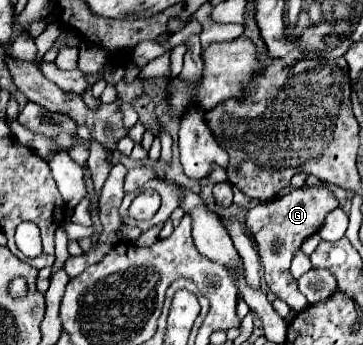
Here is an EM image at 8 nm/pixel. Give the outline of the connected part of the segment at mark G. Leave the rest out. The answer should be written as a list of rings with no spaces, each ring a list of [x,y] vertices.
[[[319,181],[315,185],[303,185],[299,189],[293,189],[281,197],[275,197],[275,201],[269,201],[267,205],[255,205],[247,211],[247,227],[255,235],[255,241],[259,245],[259,255],[261,255],[261,261],[265,267],[267,285],[279,299],[283,299],[297,313],[305,309],[307,299],[305,299],[305,295],[299,293],[297,281],[289,273],[291,259],[293,259],[295,251],[301,247],[301,243],[309,235],[313,235],[321,229],[325,215],[329,211],[333,211],[337,205],[339,205],[339,201],[333,195],[333,191],[323,181]]]

